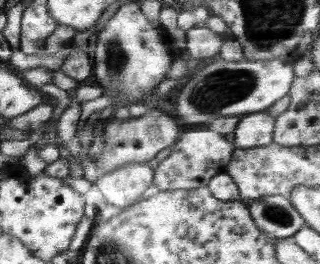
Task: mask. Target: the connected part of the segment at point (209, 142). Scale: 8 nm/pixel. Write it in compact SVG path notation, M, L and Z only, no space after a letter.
M208 126L190 130L180 136L178 142L172 145L169 156L161 160L155 168L154 186L159 191L203 187L214 175L225 172L234 149L236 149L235 146L226 139L224 134L218 134Z

